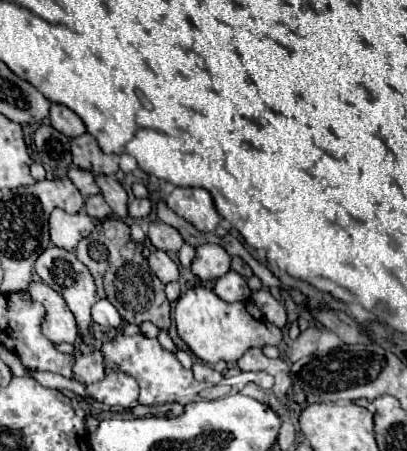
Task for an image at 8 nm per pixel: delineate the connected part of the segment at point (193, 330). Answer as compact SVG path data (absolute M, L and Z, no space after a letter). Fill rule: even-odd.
M201 286L187 290L177 300L177 304L175 304L175 322L177 322L177 330L179 330L179 336L183 338L183 342L191 348L191 352L195 356L199 356L207 364L217 364L219 360L237 362L249 348L261 348L265 344L281 346L281 330L277 326L265 322L265 318L253 306L253 302L245 300L245 302L231 302L231 304L227 304L213 290L207 290L207 288L201 288Z

